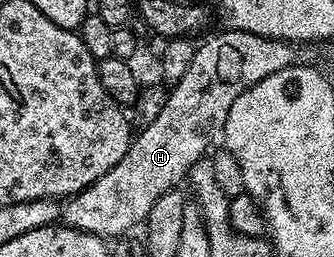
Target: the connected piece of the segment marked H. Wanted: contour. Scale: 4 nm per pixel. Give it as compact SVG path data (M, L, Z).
M224 28L221 34L206 39L202 44L200 42L196 46L190 68L183 73L176 85L168 90L168 99L166 104L162 104L162 112L155 117L149 127L139 131L131 139L129 150L122 156L122 160L118 161L118 164L110 168L100 179L94 180L94 184L90 184L85 190L78 191L63 203L63 225L111 240L119 234L126 233L127 230L134 229L136 225L137 229L147 222L150 208L154 208L158 196L177 189L187 179L190 168L194 168L197 160L205 157L217 145L218 139L224 133L226 116L234 100L238 100L242 92L258 84L266 76L274 72L282 72L282 68L287 66L297 65L301 61L300 50L299 45L291 42L256 36L254 32L242 32L231 28Z

